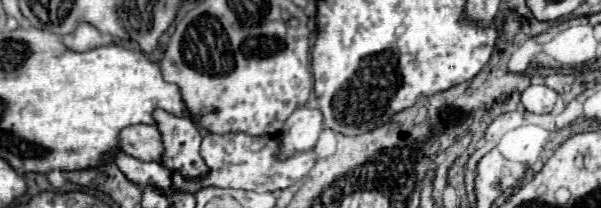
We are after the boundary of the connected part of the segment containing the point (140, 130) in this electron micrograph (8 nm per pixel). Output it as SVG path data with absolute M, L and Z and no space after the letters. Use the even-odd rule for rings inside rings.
M136 124L124 128L120 132L120 148L122 152L142 160L142 162L158 162L162 154L162 140L156 126Z

